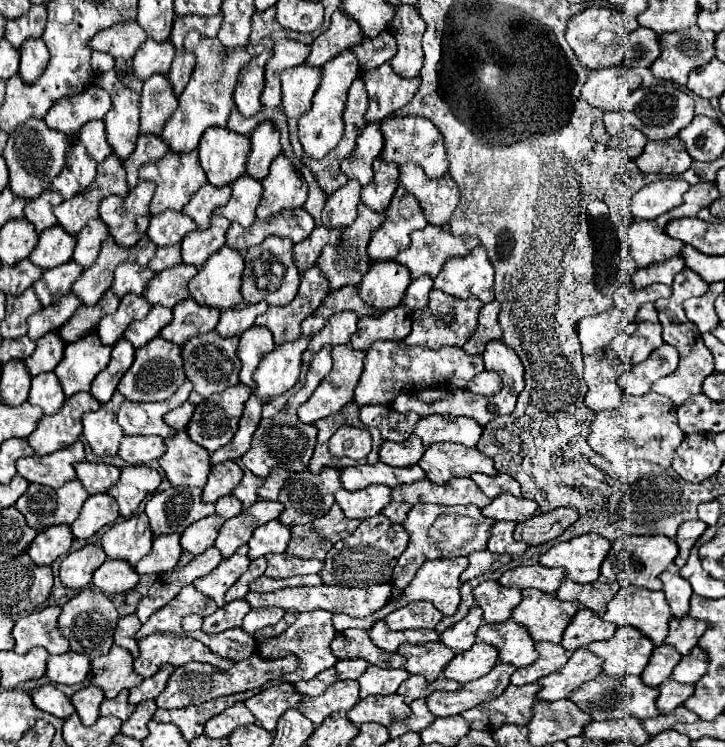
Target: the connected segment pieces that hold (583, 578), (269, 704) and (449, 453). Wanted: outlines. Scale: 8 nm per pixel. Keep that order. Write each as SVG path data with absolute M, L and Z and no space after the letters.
M587 533L571 541L553 545L539 557L545 567L563 567L565 579L577 583L593 583L599 577L603 559L607 557L611 543L597 533Z
M279 683L273 687L263 689L255 697L247 699L247 709L259 719L261 727L267 731L273 731L277 727L277 719L291 707L297 707L303 699L301 693L295 693L295 687L291 683Z
M433 443L419 465L435 485L445 485L453 477L469 477L471 473L497 473L491 457L459 443Z

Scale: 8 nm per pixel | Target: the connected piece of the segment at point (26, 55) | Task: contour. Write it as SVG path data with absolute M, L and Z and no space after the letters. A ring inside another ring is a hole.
M33 39L33 41L25 41L19 49L21 53L21 65L19 65L19 75L25 83L35 83L41 73L45 71L47 63L49 63L49 51L43 43L43 39Z

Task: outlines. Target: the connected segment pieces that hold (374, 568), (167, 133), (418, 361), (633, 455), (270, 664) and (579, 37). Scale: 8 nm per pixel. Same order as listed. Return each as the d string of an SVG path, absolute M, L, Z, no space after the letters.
M381 513L369 519L363 519L361 525L355 529L353 535L341 539L333 549L327 553L325 565L319 571L319 577L325 585L341 585L341 587L369 587L377 583L391 581L393 567L399 555L407 547L407 533L401 525L393 525Z
M191 31L189 37L185 39L185 49L195 55L197 65L191 73L191 79L189 79L185 91L179 95L179 109L165 123L163 133L161 133L167 147L175 153L193 151L199 145L199 139L205 133L205 129L209 129L213 125L217 125L217 127L227 125L227 119L229 119L229 113L233 107L233 89L237 83L237 75L239 75L243 63L247 63L251 59L251 55L245 49L227 49L227 59L221 61L219 51L223 49L223 45L213 39L199 37L199 33L195 33L195 31Z
M377 341L367 351L365 369L359 385L355 387L353 403L361 407L365 405L391 405L391 401L399 393L415 395L423 389L455 389L467 387L467 383L483 371L481 355L467 355L459 347L407 347L403 341Z
M649 391L641 397L633 397L625 393L623 403L617 409L599 411L591 423L591 433L587 443L593 451L607 457L609 461L615 459L643 459L661 467L669 467L671 461L677 457L677 447L685 435L681 433L675 421L675 405L655 391Z
M287 653L285 657L279 657L279 659L273 659L273 661L267 661L259 655L251 655L243 661L239 661L235 667L227 669L227 671L219 671L213 665L207 665L207 663L187 663L187 665L177 667L173 671L173 675L167 681L165 691L155 699L155 703L161 709L181 709L181 707L189 707L189 705L199 705L199 703L211 701L211 699L221 697L221 695L233 695L233 693L239 693L239 691L263 687L265 683L275 681L281 675L295 671L299 665L301 665L301 659L293 653Z
M589 7L577 15L573 15L567 21L567 43L575 51L579 63L587 67L589 71L603 69L603 67L613 67L613 65L623 65L623 41L627 41L627 33L635 27L635 21L627 19L625 11L617 9L599 9L599 7Z

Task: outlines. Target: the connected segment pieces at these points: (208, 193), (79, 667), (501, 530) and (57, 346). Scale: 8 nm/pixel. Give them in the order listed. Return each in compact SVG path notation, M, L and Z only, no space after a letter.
M205 183L187 203L183 209L185 215L189 215L199 229L207 229L209 219L217 207L223 207L231 197L231 187L213 187L211 183Z
M67 651L63 655L51 655L47 661L47 677L53 683L61 685L77 685L87 679L91 671L91 663L87 655L79 655L75 651Z
M497 521L491 529L491 537L487 549L493 553L509 553L509 555L523 555L527 545L513 539L515 521Z
M47 333L37 341L37 349L31 357L25 359L25 367L29 371L31 377L45 373L45 371L53 371L57 367L57 363L63 357L63 343L59 339L57 333Z

